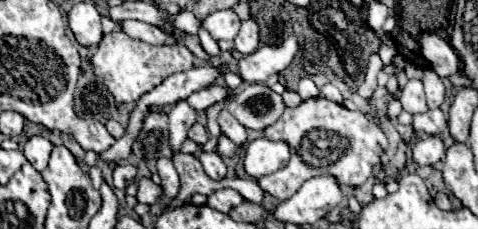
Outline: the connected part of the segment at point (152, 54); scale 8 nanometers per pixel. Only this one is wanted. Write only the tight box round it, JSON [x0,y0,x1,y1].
[93,30,193,102]

